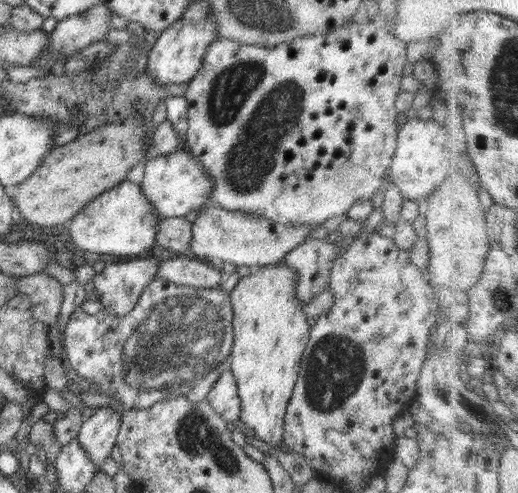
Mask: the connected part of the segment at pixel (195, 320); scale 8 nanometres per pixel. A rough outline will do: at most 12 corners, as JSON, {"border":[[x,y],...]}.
{"border":[[156,278],[130,313],[78,307],[65,366],[122,409],[228,360],[222,289]]}

